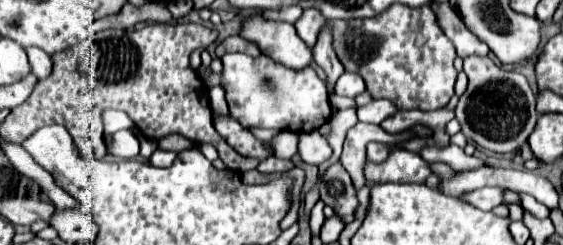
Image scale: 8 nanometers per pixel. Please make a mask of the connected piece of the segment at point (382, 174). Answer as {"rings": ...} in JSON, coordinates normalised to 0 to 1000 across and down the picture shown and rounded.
{"rings":[[[700,616],[686,665],[650,665],[657,747],[753,747],[767,714],[767,665],[742,624]]]}

